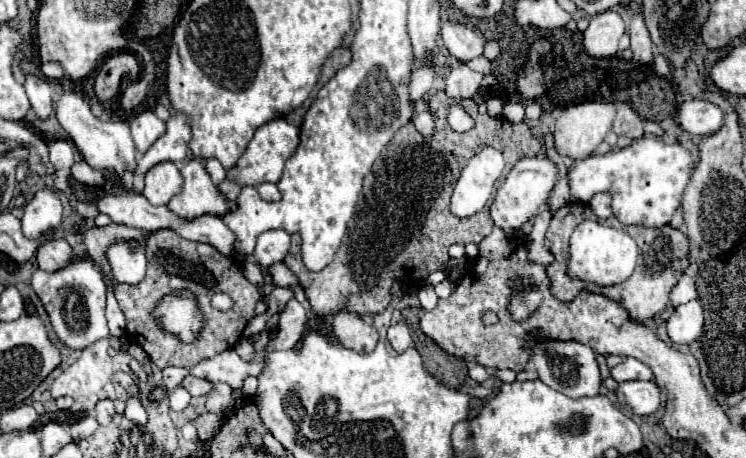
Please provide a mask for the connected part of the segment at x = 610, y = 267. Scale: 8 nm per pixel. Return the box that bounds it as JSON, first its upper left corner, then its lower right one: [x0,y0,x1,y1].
[568,220,636,286]

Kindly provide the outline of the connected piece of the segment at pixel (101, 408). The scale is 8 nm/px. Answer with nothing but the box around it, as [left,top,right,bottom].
[92,400,114,424]

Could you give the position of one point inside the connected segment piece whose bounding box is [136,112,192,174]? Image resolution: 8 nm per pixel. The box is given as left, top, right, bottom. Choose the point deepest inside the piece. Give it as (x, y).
(172, 146)

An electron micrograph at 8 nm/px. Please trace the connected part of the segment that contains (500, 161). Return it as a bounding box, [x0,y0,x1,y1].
[452,148,504,218]

